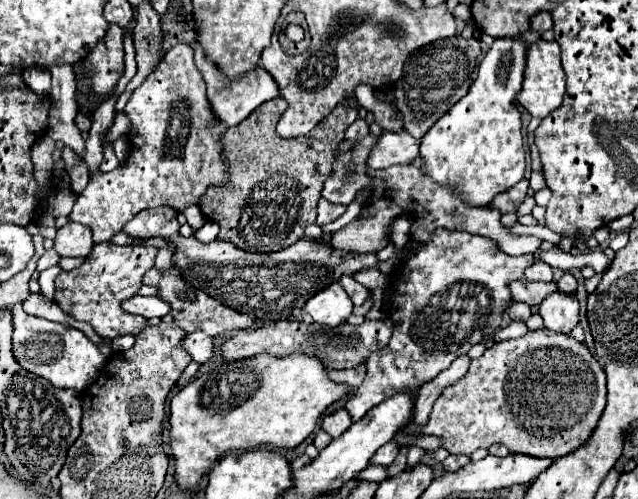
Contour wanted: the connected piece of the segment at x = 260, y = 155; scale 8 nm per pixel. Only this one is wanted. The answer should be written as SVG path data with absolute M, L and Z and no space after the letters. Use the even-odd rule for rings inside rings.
M270 99L252 111L242 123L230 127L222 137L222 159L226 165L228 181L224 185L212 185L200 197L200 211L204 217L220 225L218 239L228 241L248 253L272 253L286 249L304 237L304 229L316 221L316 205L322 197L324 181L334 171L334 159L338 159L340 143L344 141L344 131L358 119L358 111L352 107L336 107L310 135L298 139L278 139L276 123L284 111L284 99Z

